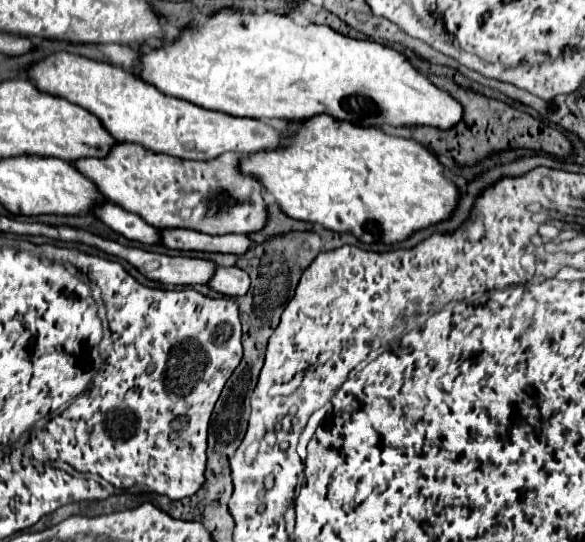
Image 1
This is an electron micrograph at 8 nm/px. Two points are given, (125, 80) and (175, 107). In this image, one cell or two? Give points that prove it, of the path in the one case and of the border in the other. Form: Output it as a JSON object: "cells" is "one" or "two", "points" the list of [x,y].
{"cells":"one","points":[[152,96]]}

